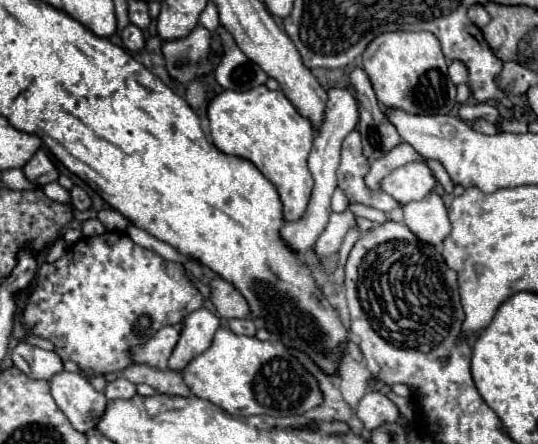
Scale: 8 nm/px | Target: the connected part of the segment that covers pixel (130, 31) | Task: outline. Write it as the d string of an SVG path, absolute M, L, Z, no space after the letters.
M127 24L121 32L121 38L123 38L125 48L131 52L139 52L145 46L145 36L143 36L141 28L137 28L135 24Z

